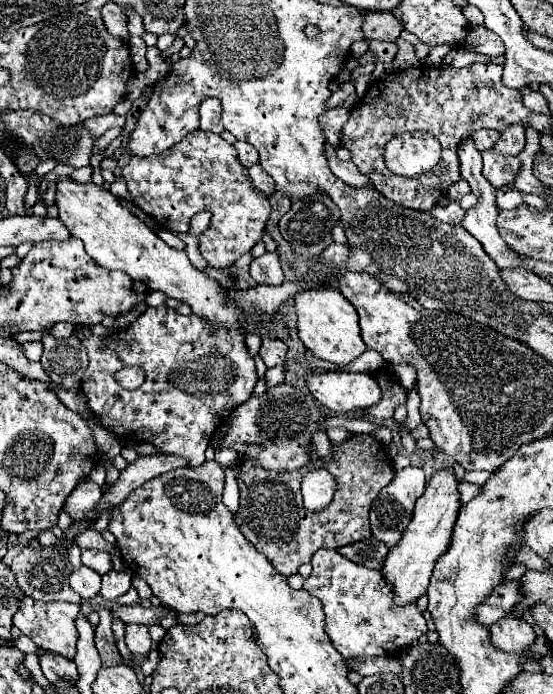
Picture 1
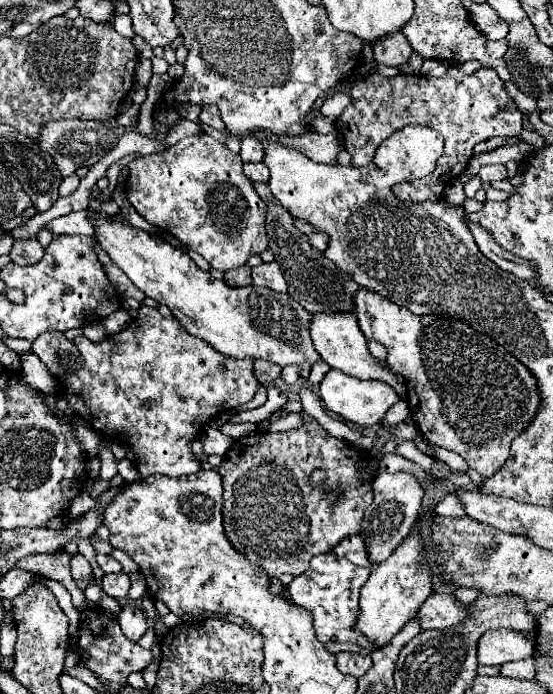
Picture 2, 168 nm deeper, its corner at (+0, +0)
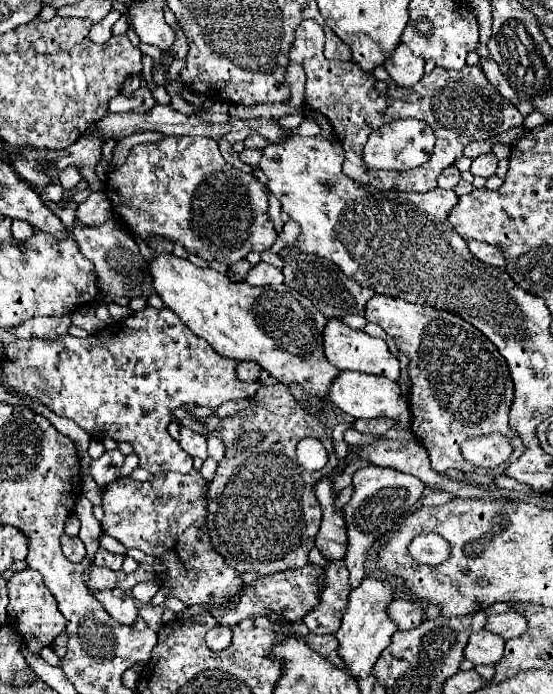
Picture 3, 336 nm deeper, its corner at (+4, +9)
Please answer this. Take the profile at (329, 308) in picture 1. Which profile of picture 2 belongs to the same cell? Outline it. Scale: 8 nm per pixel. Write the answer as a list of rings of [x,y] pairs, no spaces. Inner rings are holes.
[[[314,313],[312,321],[310,321],[310,337],[312,343],[318,351],[318,355],[332,367],[338,369],[346,375],[358,377],[358,379],[382,379],[386,381],[390,387],[394,387],[394,391],[400,397],[406,397],[406,389],[404,383],[398,381],[398,375],[390,369],[386,369],[384,365],[378,365],[370,353],[368,353],[368,341],[362,335],[360,327],[358,327],[358,319],[352,313]]]

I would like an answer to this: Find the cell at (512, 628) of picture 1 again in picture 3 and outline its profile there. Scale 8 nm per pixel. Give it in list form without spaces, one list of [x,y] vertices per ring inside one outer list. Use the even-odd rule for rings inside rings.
[[[480,630],[470,634],[468,644],[464,648],[464,658],[470,660],[474,666],[478,664],[498,664],[502,658],[504,640],[500,636],[492,636],[488,630]]]

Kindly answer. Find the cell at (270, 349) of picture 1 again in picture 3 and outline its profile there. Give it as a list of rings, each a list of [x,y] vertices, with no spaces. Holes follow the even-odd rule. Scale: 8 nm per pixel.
[[[238,362],[238,366],[236,366],[236,378],[242,382],[258,380],[258,372],[260,372],[260,366],[252,364],[252,362]]]

